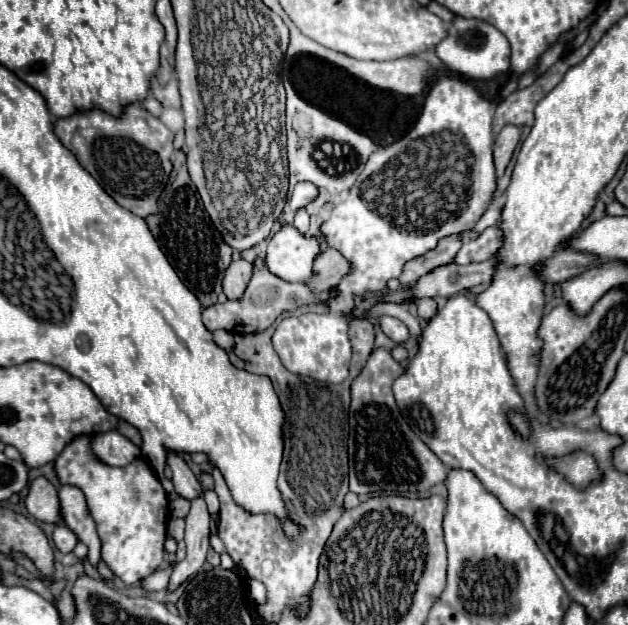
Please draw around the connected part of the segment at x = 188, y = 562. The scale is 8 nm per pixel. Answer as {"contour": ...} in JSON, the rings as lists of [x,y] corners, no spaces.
{"contour":[[[199,497],[191,501],[191,511],[185,519],[185,543],[187,543],[187,557],[173,567],[171,579],[169,579],[169,591],[175,591],[179,585],[183,585],[189,577],[197,575],[197,571],[203,569],[205,557],[209,551],[209,513],[205,507],[205,501]]]}

